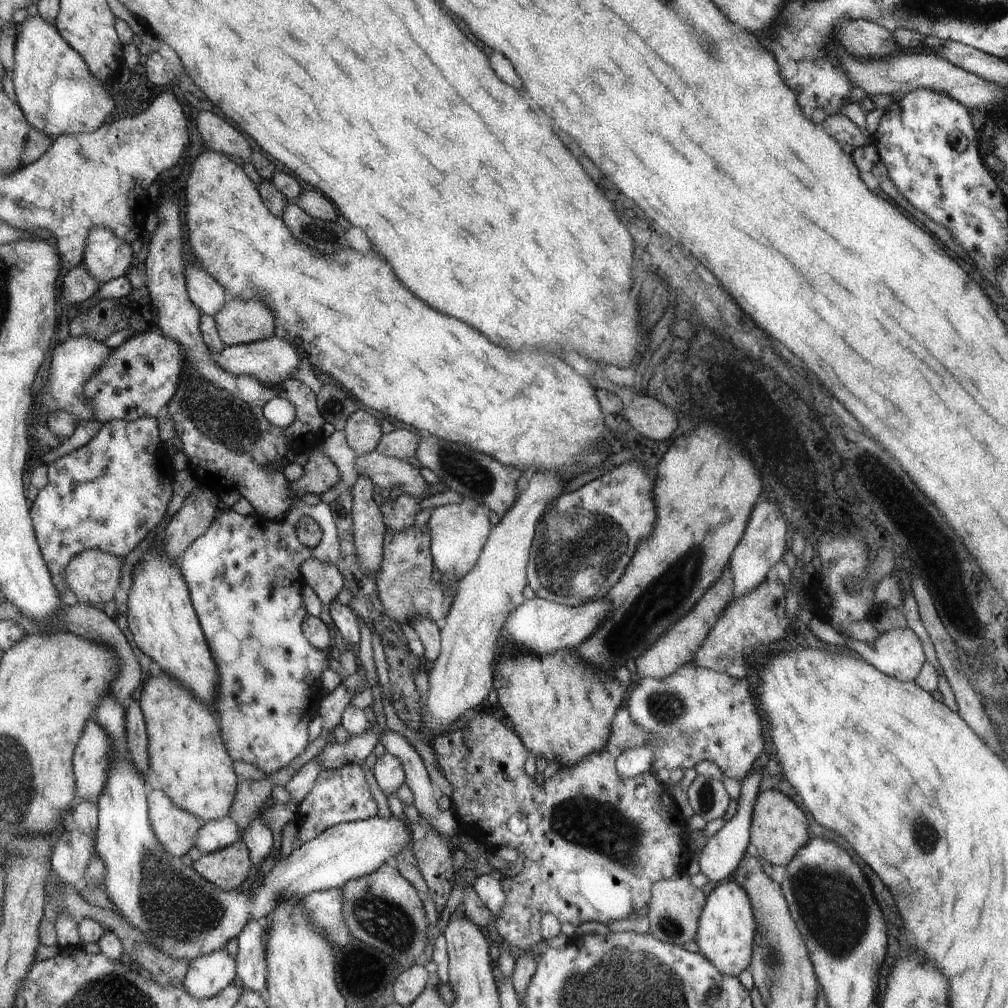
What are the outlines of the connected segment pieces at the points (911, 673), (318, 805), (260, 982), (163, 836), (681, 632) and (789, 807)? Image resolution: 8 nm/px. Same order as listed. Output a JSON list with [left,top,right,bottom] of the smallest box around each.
[[846,627,926,681],[297,763,378,843],[235,921,268,1000],[147,788,207,857],[635,566,734,680],[750,791,808,866]]

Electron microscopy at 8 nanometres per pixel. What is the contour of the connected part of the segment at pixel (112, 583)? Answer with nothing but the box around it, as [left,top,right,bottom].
[67,549,124,602]

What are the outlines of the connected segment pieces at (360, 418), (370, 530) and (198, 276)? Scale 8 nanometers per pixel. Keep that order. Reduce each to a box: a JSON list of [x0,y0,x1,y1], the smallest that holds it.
[[342,409,383,457],[351,474,387,575],[186,266,234,317]]

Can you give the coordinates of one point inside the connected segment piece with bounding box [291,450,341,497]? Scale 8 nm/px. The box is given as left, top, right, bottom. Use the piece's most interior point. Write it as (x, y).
(321, 473)

